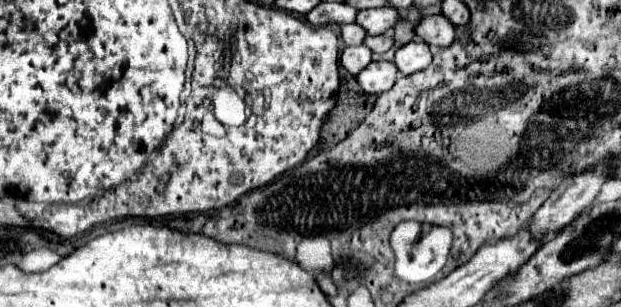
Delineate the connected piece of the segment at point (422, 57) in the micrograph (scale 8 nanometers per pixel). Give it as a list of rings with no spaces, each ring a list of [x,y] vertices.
[[[412,39],[410,43],[402,45],[396,51],[394,63],[402,75],[412,75],[416,71],[422,71],[432,63],[430,45],[424,43],[422,39]]]

